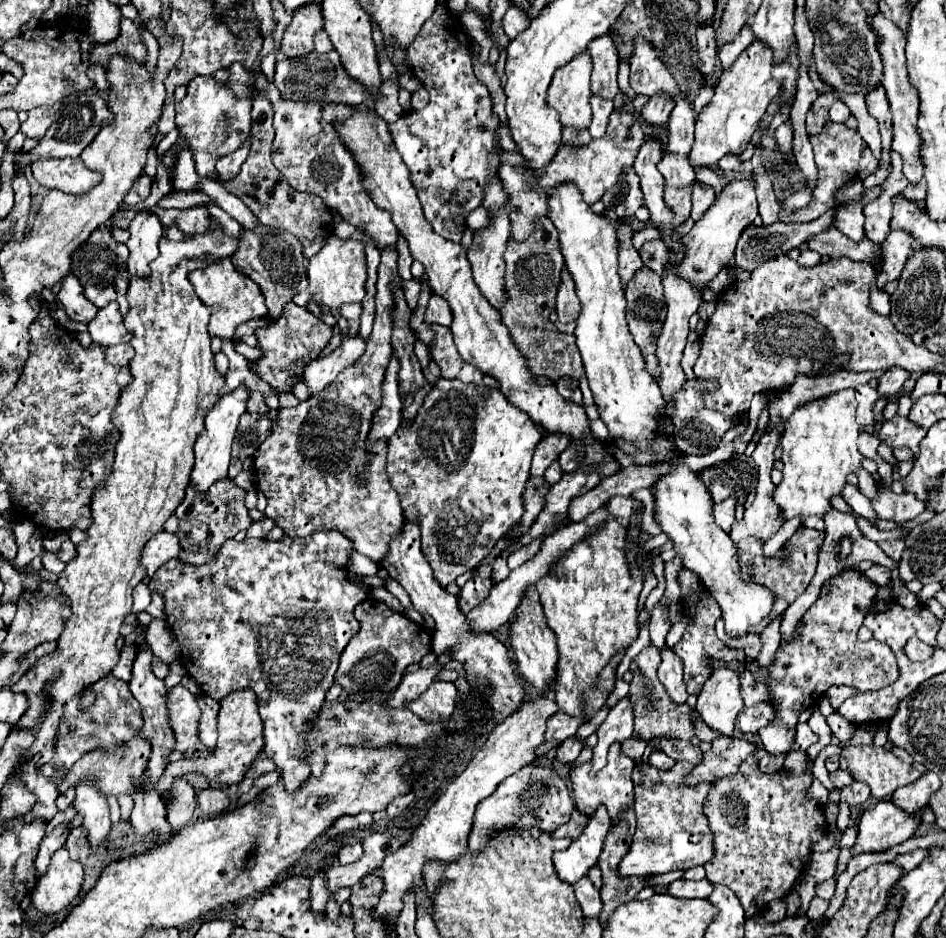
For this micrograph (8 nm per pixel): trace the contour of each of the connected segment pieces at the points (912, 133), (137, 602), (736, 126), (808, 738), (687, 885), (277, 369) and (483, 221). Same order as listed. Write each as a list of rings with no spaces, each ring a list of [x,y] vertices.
[[[879,11],[877,15],[873,15],[873,31],[879,37],[879,51],[885,63],[885,75],[883,75],[883,87],[887,91],[887,99],[891,105],[891,115],[893,115],[893,151],[899,151],[903,157],[903,173],[911,183],[919,183],[923,179],[923,165],[921,165],[921,141],[917,141],[917,109],[919,109],[919,101],[917,101],[917,89],[913,89],[913,85],[909,85],[909,71],[905,65],[905,35],[901,33],[901,29],[897,25],[893,25],[893,21],[889,21],[887,17],[883,17],[883,13]]]
[[[143,582],[139,583],[139,585],[137,585],[133,591],[133,604],[136,610],[134,613],[137,614],[138,611],[145,610],[150,602],[151,593],[148,585],[144,584]]]
[[[761,41],[751,43],[729,71],[723,71],[715,95],[695,123],[695,145],[689,153],[693,169],[713,167],[725,155],[739,155],[751,141],[769,103],[779,95],[779,81],[771,75],[773,53]]]
[[[799,723],[797,725],[797,737],[795,737],[795,745],[793,749],[797,751],[807,751],[813,743],[819,741],[819,735],[811,731],[811,727],[807,723]]]
[[[679,879],[679,881],[673,881],[667,889],[669,889],[669,895],[679,897],[679,899],[709,897],[709,893],[713,893],[713,883],[707,881],[707,879],[701,879],[701,881],[687,881],[687,879]]]
[[[289,303],[285,307],[283,315],[277,321],[273,321],[267,327],[259,327],[255,335],[259,339],[259,347],[265,353],[263,359],[257,361],[255,373],[259,377],[263,377],[267,383],[271,383],[271,387],[275,391],[291,391],[291,387],[295,383],[293,377],[297,375],[297,365],[293,365],[293,363],[299,361],[299,363],[307,365],[309,361],[317,359],[319,353],[329,343],[329,339],[333,337],[333,331],[321,319],[317,319],[315,315],[311,315],[305,307]]]
[[[482,206],[477,207],[474,209],[467,217],[467,225],[472,230],[478,230],[487,226],[488,224],[488,211]]]

